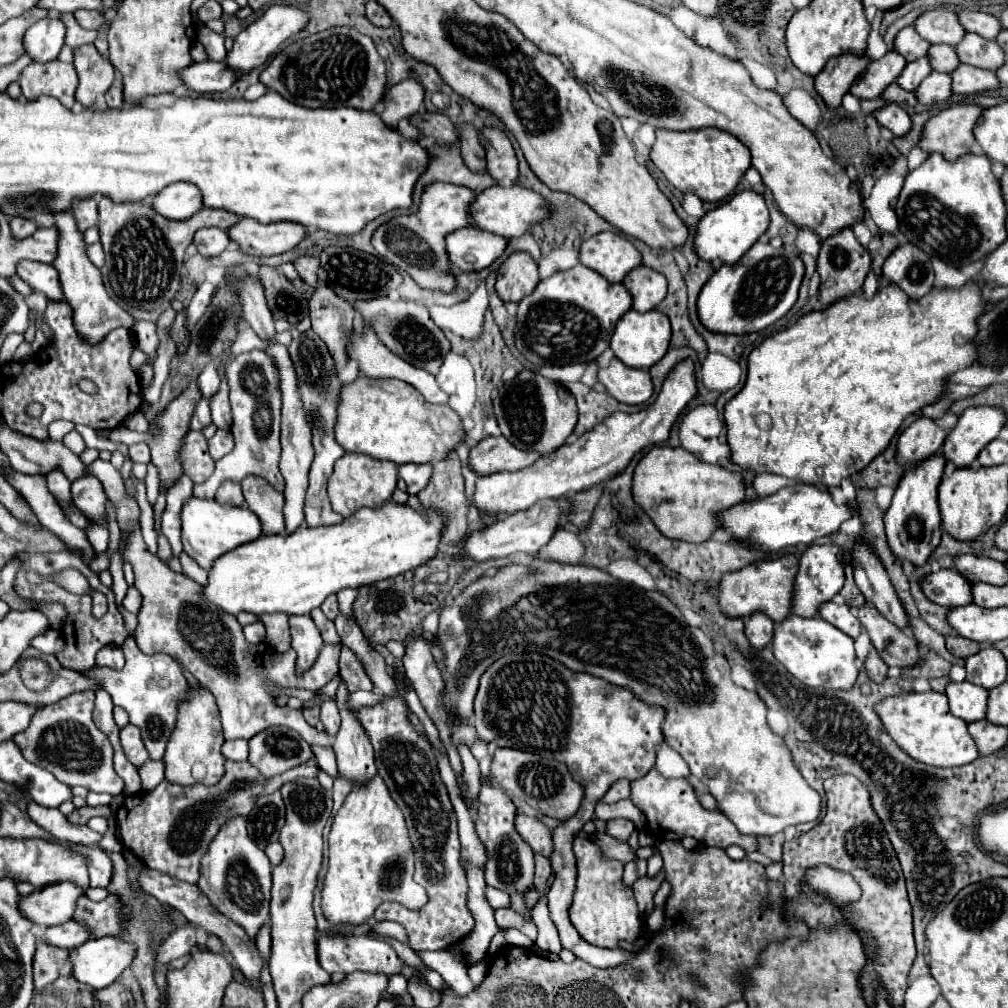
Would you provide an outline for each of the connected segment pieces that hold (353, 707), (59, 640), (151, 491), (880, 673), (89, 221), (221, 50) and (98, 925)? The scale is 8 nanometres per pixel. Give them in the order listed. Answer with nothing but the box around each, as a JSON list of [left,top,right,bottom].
[[347,690,385,714],[31,629,64,654],[145,462,159,506],[865,650,887,682],[71,200,97,232],[197,28,227,62],[75,894,121,938]]

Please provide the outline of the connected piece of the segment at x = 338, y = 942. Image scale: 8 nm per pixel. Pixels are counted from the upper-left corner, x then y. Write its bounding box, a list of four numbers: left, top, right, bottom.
[319,936,425,982]

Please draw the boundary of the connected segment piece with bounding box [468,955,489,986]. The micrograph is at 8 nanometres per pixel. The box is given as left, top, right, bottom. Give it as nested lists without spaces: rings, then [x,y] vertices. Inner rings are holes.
[[[489,956],[483,958],[481,962],[478,962],[475,966],[468,966],[468,974],[471,978],[471,981],[475,984],[475,986],[479,985],[486,973],[486,965],[489,963]]]

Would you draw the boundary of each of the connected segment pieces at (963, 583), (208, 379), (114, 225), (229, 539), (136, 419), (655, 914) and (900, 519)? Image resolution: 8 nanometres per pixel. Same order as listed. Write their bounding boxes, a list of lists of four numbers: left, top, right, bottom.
[[921,570,971,606],[199,360,221,396],[99,196,191,308],[181,498,261,570],[127,412,149,432],[646,905,665,931],[885,454,947,566]]

